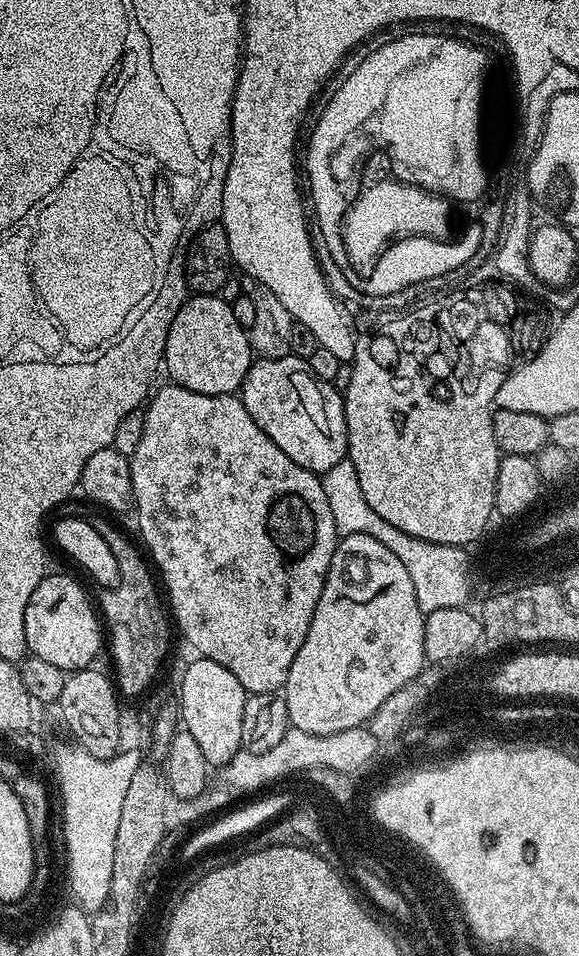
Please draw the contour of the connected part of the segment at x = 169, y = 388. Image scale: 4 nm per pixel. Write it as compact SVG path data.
M168 382L165 388L159 388L151 393L147 401L142 442L138 442L138 450L134 450L130 463L136 524L140 527L141 538L144 539L143 547L150 553L151 563L162 584L164 579L163 587L166 589L171 619L175 627L176 624L180 627L185 642L196 651L195 655L218 662L218 666L226 666L226 670L230 670L230 674L234 674L234 678L242 682L245 693L280 692L290 674L294 654L298 654L302 642L306 642L306 630L310 630L310 618L314 618L314 610L318 606L338 541L334 514L330 514L330 505L326 502L326 490L322 490L322 479L317 473L290 462L290 458L286 458L286 454L282 454L282 450L274 446L274 442L258 426L258 422L250 418L239 395L198 394L194 390L186 390L175 382Z

